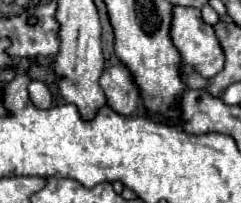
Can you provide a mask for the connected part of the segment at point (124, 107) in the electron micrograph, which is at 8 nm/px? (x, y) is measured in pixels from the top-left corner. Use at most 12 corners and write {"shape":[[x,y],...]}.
{"shape":[[126,66],[102,72],[100,86],[112,110],[134,116],[138,88]]}

